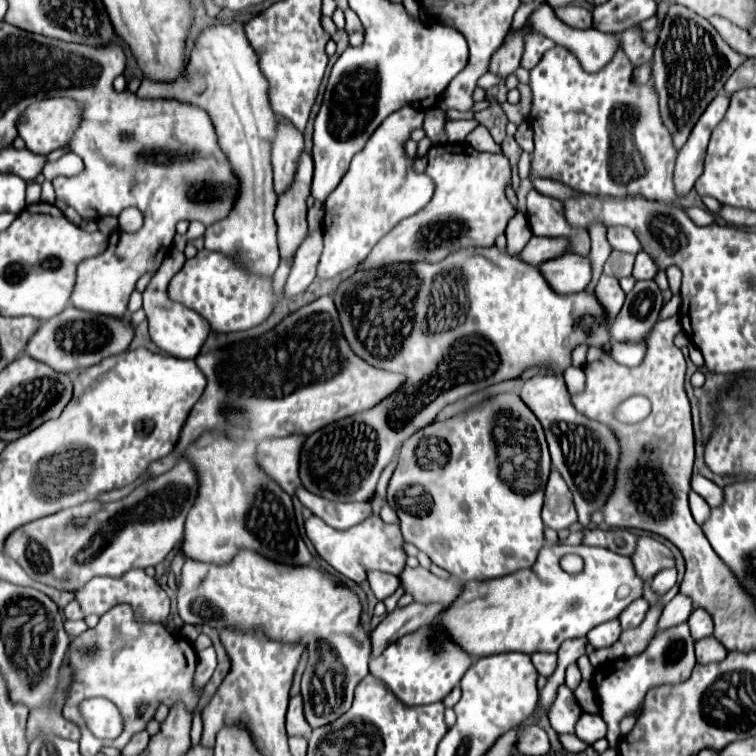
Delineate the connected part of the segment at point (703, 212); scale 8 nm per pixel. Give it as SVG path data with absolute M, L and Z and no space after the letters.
M692 207L686 211L688 217L696 223L696 225L710 225L714 221L714 215L708 211L708 209L698 209L698 207Z

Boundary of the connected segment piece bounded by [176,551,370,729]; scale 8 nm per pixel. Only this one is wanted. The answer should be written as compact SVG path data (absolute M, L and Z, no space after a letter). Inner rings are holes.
M240 551L232 563L224 567L214 567L188 559L182 567L178 595L176 595L178 615L184 623L204 625L208 623L214 629L256 629L262 627L264 633L278 641L300 641L308 645L308 667L302 677L302 697L304 697L304 717L312 729L324 727L336 721L352 705L354 687L368 675L370 661L370 639L368 633L360 627L360 601L354 591L348 587L334 585L320 569L316 567L288 567L272 563L260 557L254 551ZM324 647L334 653L334 663L328 675L316 679L316 667L322 661Z

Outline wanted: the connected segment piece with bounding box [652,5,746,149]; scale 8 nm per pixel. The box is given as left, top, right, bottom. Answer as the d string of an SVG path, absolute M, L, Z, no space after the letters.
M682 5L670 7L662 23L658 45L654 49L652 83L660 97L660 113L664 125L672 133L674 145L678 149L686 143L692 127L706 111L706 107L712 103L712 99L718 93L722 93L722 87L728 81L728 77L744 61L746 57L728 47L728 43L720 39L720 33L712 27L710 21Z

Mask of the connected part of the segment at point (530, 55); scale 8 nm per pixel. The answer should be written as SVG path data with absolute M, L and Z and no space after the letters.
M528 31L524 35L524 55L522 55L520 65L526 69L532 69L544 55L544 51L548 51L554 45L556 43L552 43L552 39L548 39L546 35L540 35L538 31Z

